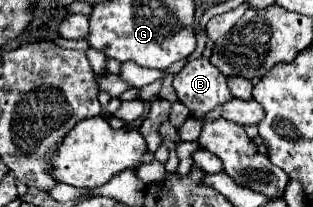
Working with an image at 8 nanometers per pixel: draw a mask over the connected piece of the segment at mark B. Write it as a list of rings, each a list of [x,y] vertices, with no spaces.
[[[208,58],[190,60],[174,76],[174,88],[180,102],[190,108],[194,118],[202,118],[206,112],[232,98],[224,74],[220,74],[220,70]]]

